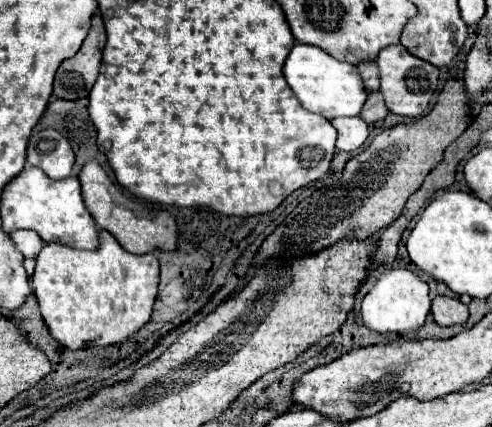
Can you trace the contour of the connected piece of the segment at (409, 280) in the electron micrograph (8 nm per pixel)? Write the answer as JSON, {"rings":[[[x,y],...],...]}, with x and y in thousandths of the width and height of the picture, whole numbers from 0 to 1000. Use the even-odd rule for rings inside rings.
{"rings":[[[789,630],[772,644],[764,667],[752,677],[752,686],[736,700],[732,738],[748,770],[768,780],[825,780],[825,775],[850,775],[866,738],[874,733],[874,691],[870,691],[870,663],[841,644],[829,630]]]}

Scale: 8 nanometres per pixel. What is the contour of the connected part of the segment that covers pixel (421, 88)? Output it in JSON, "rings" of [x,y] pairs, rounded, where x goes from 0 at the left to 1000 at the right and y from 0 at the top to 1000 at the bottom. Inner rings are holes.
{"rings":[[[797,105],[797,110],[776,115],[776,124],[764,138],[764,152],[772,166],[768,213],[776,218],[789,260],[817,274],[854,274],[890,208],[890,162],[833,129],[817,105]]]}

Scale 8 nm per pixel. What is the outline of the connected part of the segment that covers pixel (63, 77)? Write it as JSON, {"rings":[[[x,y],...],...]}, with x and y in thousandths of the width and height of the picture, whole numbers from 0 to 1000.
{"rings":[[[195,26],[187,35],[187,63],[179,73],[179,87],[171,91],[163,119],[126,143],[114,185],[110,185],[110,222],[122,232],[167,232],[179,227],[207,148],[207,115],[215,101],[211,54],[203,30]]]}

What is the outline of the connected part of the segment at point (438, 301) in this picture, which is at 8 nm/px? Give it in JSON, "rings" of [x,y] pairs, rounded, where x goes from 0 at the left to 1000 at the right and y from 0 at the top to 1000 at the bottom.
{"rings":[[[882,696],[878,700],[878,742],[894,766],[915,766],[923,756],[947,756],[951,719],[915,696]]]}

